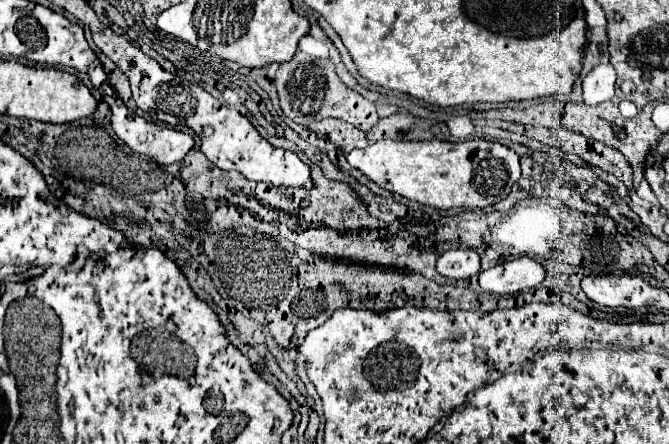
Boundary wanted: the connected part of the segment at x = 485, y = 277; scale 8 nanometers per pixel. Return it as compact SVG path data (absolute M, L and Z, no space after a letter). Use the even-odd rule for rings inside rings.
M519 257L513 261L505 261L487 271L479 273L479 285L483 291L513 295L525 289L537 287L545 279L545 269L531 257Z

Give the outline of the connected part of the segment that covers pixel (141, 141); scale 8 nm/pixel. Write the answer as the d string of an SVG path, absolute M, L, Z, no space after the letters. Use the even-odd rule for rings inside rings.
M143 117L111 119L111 125L125 145L129 145L135 153L147 155L159 165L181 161L195 145L191 135L161 127Z

